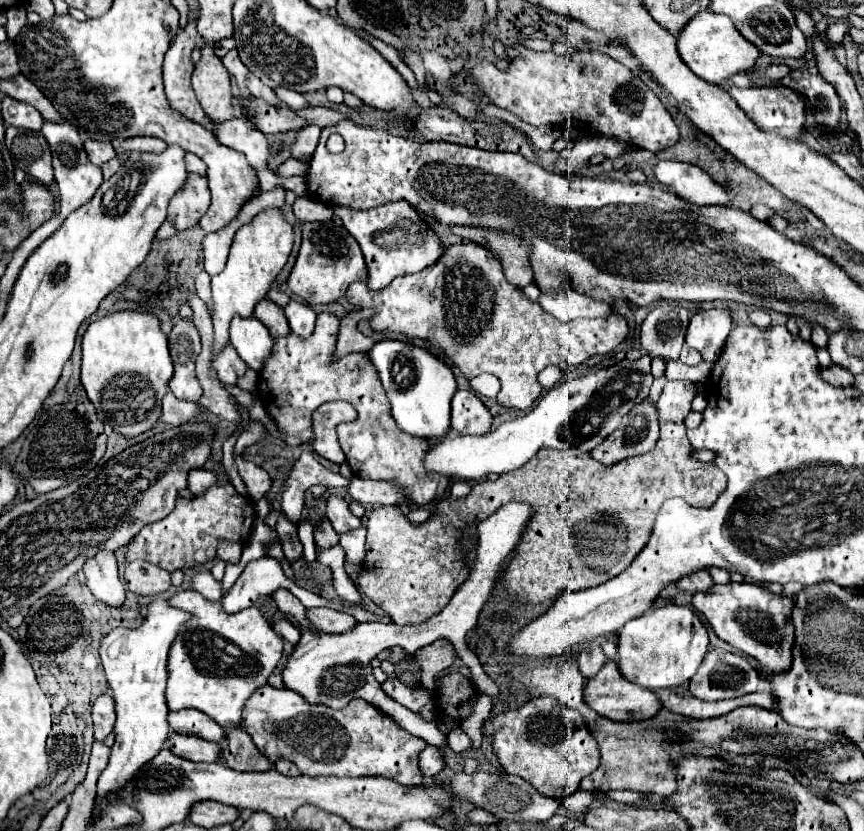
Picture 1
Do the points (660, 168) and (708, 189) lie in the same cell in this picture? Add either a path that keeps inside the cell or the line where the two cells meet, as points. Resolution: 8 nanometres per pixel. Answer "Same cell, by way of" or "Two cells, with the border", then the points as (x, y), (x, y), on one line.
Same cell, by way of (684, 180)

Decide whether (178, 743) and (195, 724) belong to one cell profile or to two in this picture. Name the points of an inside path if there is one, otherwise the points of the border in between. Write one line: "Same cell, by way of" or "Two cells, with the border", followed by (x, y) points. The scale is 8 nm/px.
Two cells, with the border (175, 733), (196, 735), (197, 737), (205, 738), (205, 741), (221, 744)

